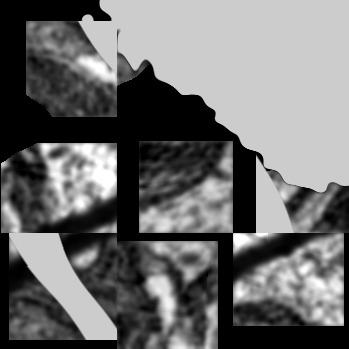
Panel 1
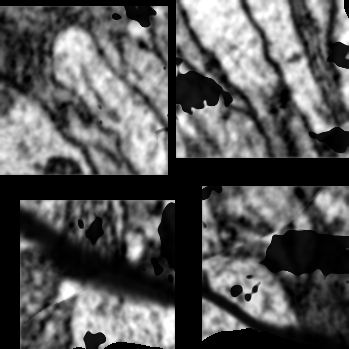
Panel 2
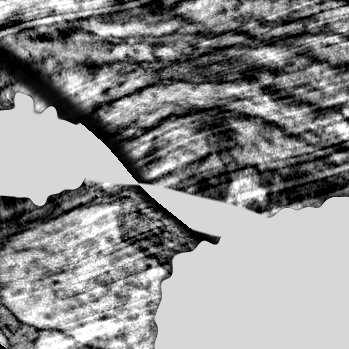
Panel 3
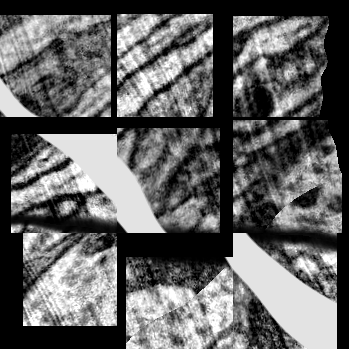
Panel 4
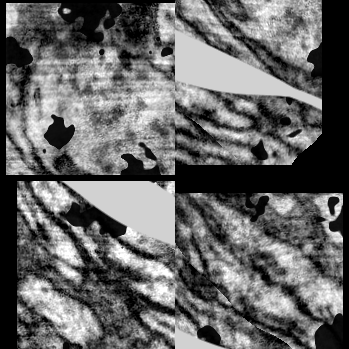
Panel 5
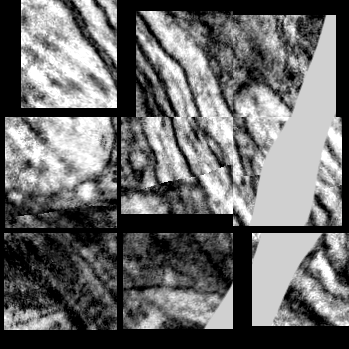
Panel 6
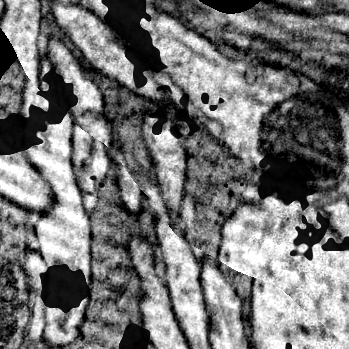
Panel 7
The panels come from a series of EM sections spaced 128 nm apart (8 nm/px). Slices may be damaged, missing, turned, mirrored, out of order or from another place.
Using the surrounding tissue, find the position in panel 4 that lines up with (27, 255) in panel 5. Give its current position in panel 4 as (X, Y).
(134, 57)

